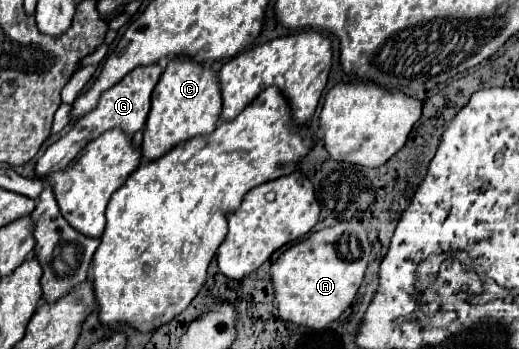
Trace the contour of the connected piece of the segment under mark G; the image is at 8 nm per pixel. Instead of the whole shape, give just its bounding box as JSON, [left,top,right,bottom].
[36,64,162,178]

